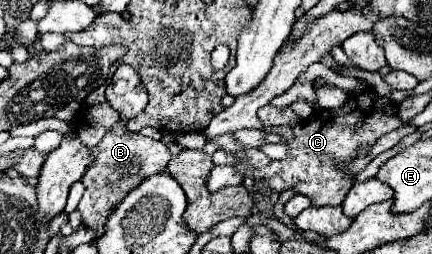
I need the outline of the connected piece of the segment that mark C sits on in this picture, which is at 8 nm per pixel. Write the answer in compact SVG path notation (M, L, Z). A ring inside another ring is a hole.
M373 89L347 93L347 101L339 109L319 109L313 117L299 119L293 129L293 141L287 143L287 157L271 161L265 169L249 171L255 183L265 189L283 193L291 189L297 195L311 199L313 207L341 205L349 189L353 187L353 175L343 169L359 157L359 149L373 145L381 135L401 127L403 121L397 115L397 105L391 97L381 97Z

